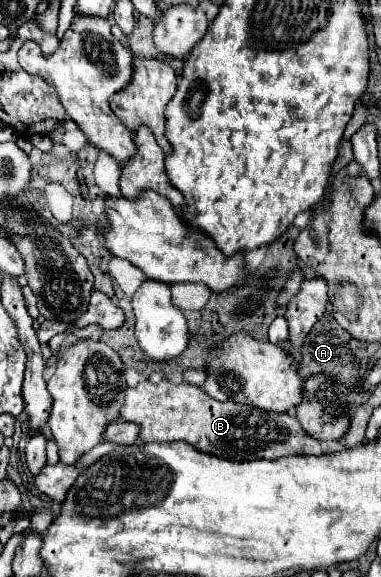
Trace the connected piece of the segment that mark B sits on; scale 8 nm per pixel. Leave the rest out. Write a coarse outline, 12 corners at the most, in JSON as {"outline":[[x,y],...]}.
{"outline":[[193,384],[125,390],[143,442],[233,460],[321,454],[291,414]]}

